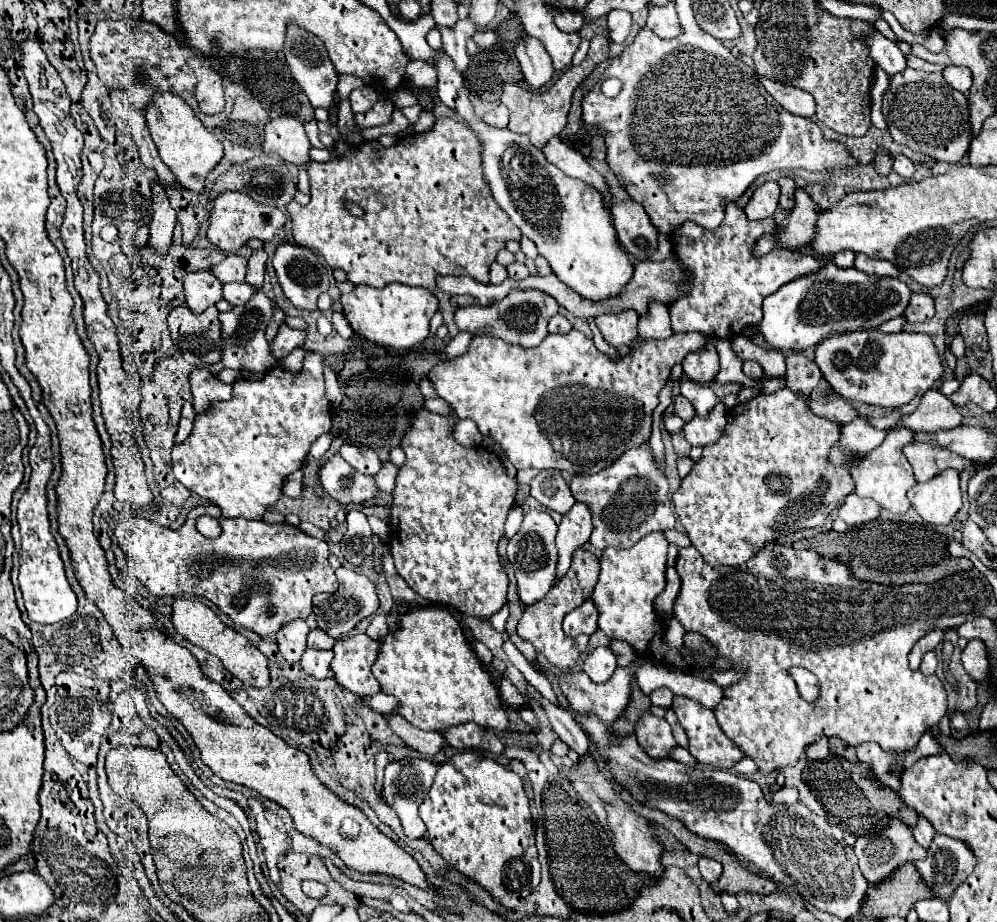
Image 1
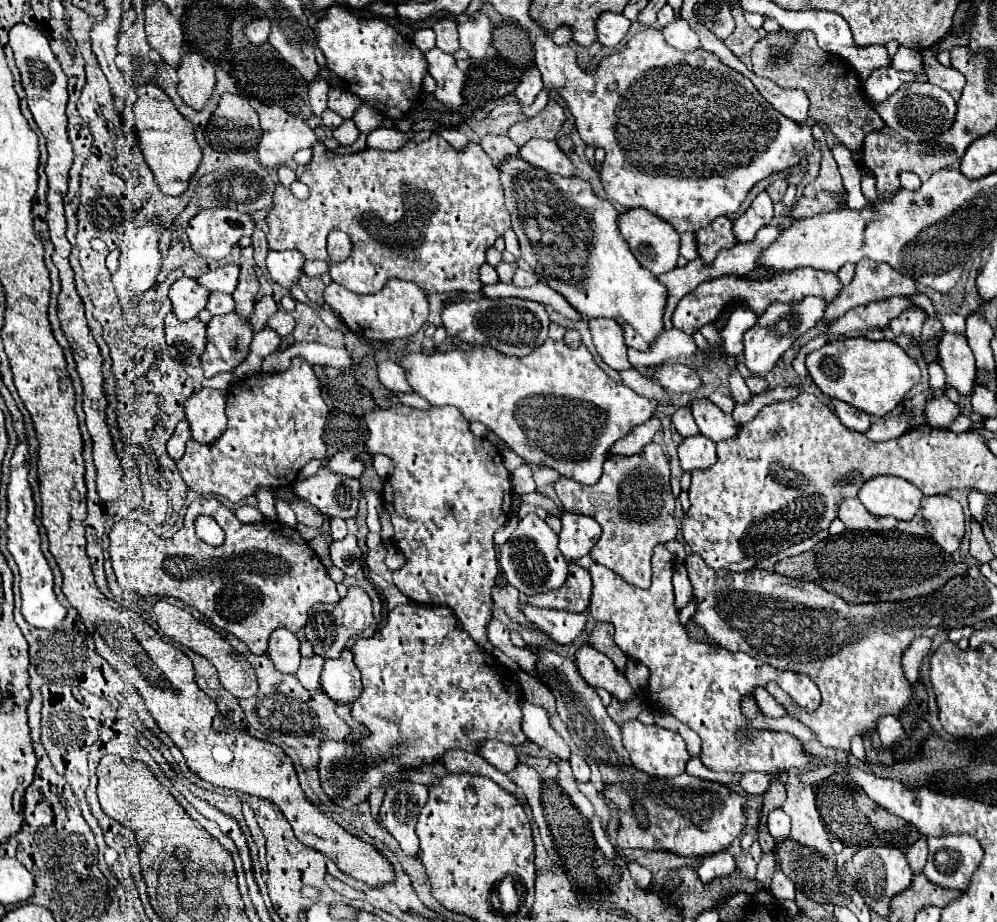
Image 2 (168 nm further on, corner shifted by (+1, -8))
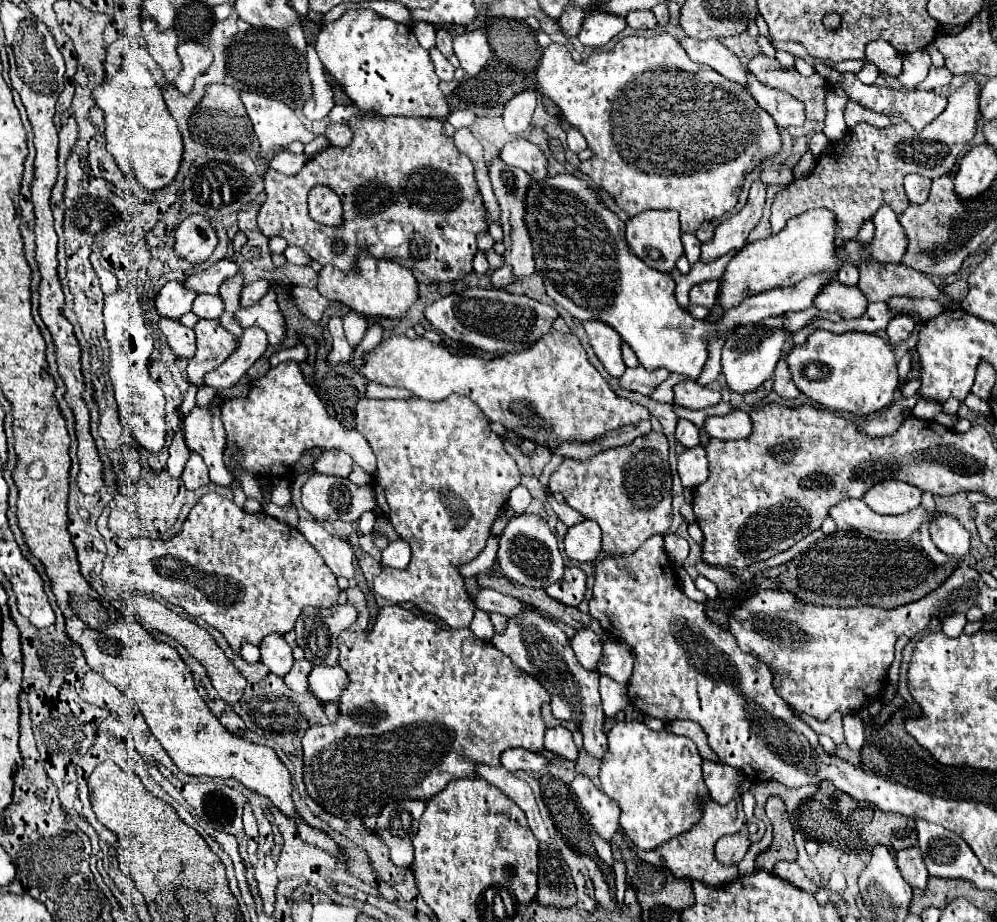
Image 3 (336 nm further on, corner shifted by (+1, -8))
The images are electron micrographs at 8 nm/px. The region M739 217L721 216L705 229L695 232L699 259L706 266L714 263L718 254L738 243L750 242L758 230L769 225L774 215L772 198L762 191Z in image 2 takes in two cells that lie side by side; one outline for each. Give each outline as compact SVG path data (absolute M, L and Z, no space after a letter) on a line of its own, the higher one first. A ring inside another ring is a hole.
M766 190L757 195L751 204L743 215L732 217L734 235L741 243L752 241L758 230L771 223L774 215L773 201Z
M730 216L718 217L705 229L699 229L695 232L695 239L699 259L706 266L711 266L720 252L734 248L741 242L734 235Z

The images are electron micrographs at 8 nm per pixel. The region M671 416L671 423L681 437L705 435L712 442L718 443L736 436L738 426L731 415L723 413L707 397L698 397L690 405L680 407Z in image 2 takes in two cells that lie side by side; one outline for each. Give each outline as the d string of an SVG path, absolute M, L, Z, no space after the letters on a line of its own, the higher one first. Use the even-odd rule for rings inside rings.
M698 397L689 406L701 435L715 443L736 436L739 425L732 418L732 414L723 413L707 397Z
M689 405L680 407L680 409L677 409L673 414L674 415L671 416L671 423L674 424L673 426L676 427L675 429L680 433L679 435L681 435L681 437L686 438L700 434Z

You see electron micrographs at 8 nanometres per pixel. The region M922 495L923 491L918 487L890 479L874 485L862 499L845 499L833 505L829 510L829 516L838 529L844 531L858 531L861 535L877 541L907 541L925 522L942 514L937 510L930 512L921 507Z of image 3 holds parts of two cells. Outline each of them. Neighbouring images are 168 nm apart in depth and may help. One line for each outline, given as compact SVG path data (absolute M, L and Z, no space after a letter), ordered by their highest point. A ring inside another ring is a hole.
M890 479L874 485L862 496L870 510L884 516L902 515L921 506L923 491L918 487Z
M845 499L833 505L833 508L829 510L829 516L834 520L838 529L844 529L844 531L858 531L861 535L877 540L877 541L889 541L899 542L907 541L912 537L915 531L920 530L920 527L930 519L935 519L941 516L941 512L933 510L930 512L924 507L916 507L908 513L902 513L902 515L884 516L875 513L868 508L866 502L863 499Z

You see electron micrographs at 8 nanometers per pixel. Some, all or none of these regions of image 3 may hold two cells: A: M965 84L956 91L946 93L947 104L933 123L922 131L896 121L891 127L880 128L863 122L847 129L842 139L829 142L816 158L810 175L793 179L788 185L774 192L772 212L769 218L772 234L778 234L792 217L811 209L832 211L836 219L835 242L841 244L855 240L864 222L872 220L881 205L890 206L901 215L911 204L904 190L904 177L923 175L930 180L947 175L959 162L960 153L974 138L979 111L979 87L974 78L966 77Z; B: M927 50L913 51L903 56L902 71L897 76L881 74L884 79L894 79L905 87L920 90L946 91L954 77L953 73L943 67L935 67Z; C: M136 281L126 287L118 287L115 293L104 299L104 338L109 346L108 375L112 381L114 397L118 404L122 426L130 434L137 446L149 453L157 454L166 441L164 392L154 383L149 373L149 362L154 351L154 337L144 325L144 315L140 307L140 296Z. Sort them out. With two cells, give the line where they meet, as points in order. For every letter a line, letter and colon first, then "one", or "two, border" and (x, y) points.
A: one
B: two, border (932, 65), (928, 69), (925, 78), (917, 87)
C: one

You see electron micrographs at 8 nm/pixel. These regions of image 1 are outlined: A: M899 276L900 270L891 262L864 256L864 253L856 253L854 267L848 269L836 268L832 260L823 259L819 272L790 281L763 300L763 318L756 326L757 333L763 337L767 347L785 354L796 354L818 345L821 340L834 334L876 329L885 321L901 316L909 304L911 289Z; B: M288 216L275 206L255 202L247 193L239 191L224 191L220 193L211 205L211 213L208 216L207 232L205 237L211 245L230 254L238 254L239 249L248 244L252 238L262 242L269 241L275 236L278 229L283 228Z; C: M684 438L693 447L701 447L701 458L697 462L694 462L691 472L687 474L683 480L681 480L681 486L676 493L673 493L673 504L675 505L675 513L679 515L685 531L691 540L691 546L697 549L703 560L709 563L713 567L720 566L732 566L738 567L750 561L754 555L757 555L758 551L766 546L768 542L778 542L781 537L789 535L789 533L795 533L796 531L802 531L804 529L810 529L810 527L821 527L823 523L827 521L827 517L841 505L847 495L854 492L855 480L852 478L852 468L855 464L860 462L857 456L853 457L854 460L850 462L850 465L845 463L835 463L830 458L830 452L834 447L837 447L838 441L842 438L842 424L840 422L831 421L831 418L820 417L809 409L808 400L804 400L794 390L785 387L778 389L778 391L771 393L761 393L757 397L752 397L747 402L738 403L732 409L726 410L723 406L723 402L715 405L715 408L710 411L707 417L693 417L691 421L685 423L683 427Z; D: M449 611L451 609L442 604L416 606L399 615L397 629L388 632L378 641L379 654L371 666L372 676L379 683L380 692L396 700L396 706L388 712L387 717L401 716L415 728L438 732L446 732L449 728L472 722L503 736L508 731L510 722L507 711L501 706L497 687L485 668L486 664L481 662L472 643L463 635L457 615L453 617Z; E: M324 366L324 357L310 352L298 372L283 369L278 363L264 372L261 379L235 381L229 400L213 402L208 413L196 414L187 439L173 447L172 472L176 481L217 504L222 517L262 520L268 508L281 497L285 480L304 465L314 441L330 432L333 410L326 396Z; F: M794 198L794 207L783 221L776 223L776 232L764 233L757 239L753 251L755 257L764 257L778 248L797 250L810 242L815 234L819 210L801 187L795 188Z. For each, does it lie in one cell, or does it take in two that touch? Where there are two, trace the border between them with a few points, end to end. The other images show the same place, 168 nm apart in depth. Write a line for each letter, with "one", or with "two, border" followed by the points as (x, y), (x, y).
A: two, border (854, 268), (868, 275), (898, 277)
B: one
C: two, border (726, 410), (726, 422), (723, 425), (720, 437), (713, 444), (702, 448)
D: one
E: one
F: one

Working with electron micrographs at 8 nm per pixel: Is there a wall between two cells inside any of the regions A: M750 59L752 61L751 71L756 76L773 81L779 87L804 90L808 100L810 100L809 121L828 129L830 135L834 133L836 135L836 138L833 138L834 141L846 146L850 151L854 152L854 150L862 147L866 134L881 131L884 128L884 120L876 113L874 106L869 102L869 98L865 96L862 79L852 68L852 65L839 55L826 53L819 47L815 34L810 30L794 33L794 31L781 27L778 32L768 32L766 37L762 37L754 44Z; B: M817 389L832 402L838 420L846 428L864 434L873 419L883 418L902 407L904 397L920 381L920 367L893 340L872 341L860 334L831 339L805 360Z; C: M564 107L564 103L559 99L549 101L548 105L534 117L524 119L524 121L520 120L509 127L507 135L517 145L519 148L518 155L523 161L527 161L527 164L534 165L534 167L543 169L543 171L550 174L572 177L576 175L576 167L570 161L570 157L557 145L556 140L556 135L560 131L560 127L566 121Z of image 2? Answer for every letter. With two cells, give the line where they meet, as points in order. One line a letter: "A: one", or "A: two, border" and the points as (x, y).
A: one
B: two, border (830, 398), (843, 400), (847, 404), (851, 404), (869, 414), (872, 419)
C: two, border (555, 140), (536, 137), (531, 138), (518, 147)

